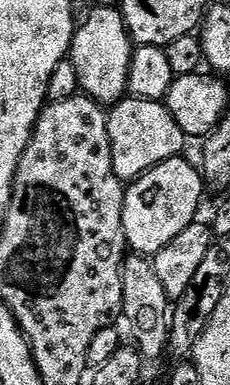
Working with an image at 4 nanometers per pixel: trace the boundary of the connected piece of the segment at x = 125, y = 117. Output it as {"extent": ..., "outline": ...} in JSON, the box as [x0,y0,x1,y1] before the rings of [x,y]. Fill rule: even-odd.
{"extent":[107,96,186,183],"outline":[[[125,96],[107,110],[108,134],[110,135],[110,155],[114,163],[114,175],[125,183],[148,173],[158,163],[166,163],[166,159],[179,157],[185,151],[186,138],[182,127],[174,119],[164,101],[147,101],[141,97]]]}

